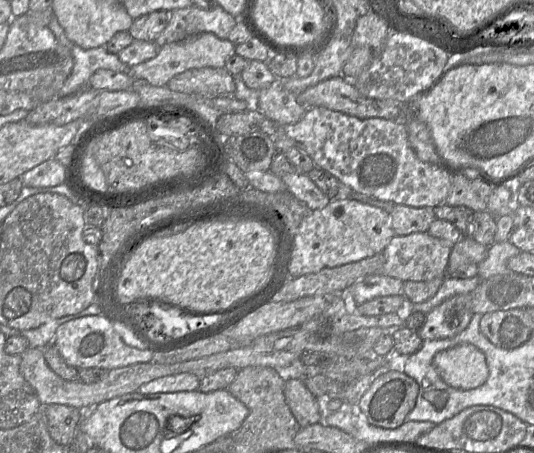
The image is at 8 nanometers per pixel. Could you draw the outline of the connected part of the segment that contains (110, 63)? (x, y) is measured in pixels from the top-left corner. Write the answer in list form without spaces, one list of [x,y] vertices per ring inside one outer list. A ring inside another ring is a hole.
[[[56,17],[51,19],[48,27],[56,39],[71,51],[74,60],[73,70],[58,97],[65,97],[87,88],[91,76],[98,69],[130,74],[130,67],[121,62],[117,54],[108,52],[105,46],[86,50],[71,42]]]

